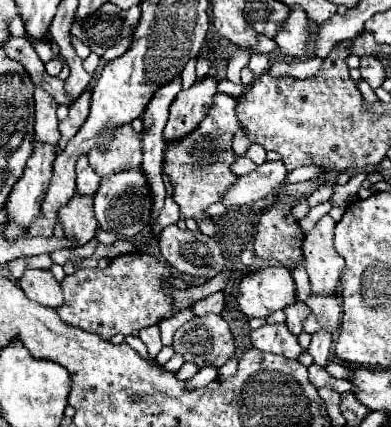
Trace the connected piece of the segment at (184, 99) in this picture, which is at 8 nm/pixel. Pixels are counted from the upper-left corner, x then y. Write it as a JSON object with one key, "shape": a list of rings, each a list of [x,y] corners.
{"shape":[[[207,75],[187,91],[181,91],[171,103],[171,115],[165,127],[165,141],[175,143],[199,127],[211,109],[211,99],[217,93],[217,79]]]}

